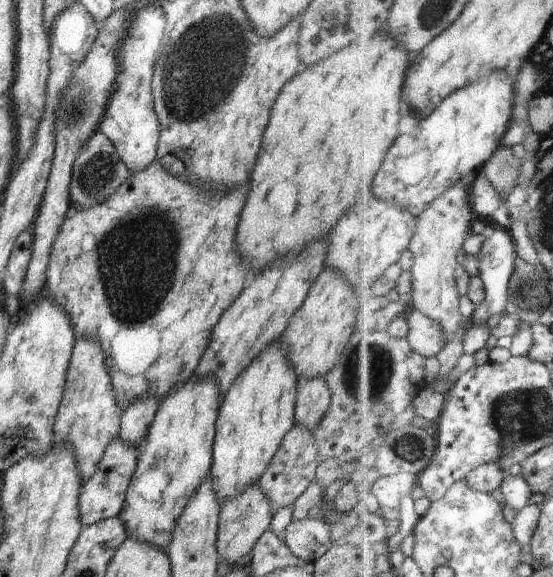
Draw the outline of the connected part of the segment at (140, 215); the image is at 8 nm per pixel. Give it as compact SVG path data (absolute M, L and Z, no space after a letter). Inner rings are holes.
M153 160L144 170L133 172L127 178L125 183L119 186L119 189L105 202L97 204L95 207L88 210L81 210L70 204L69 211L66 213L66 219L62 225L62 230L59 232L55 243L52 245L50 262L46 273L46 289L47 295L60 306L70 319L76 341L81 338L93 338L104 353L104 360L108 374L110 375L112 386L114 389L114 398L116 404L121 408L129 406L136 400L145 396L153 396L154 398L165 398L170 392L184 384L194 375L195 368L207 349L208 343L212 336L212 329L217 325L219 318L223 312L233 305L233 302L241 295L243 288L247 285L250 275L247 273L242 259L236 251L236 229L240 220L240 213L243 205L245 205L245 195L249 191L249 185L243 184L239 189L221 190L221 189L205 189L201 188L191 181L177 179L172 176L159 162ZM195 279L197 289L193 289L196 283L193 282L189 287L189 281ZM145 329L153 341L151 341L151 351L155 351L155 361L151 363L151 367L147 367L145 375L121 375L121 369L117 367L113 357L113 349L111 349L111 341L127 341L127 333L129 331L139 331Z

